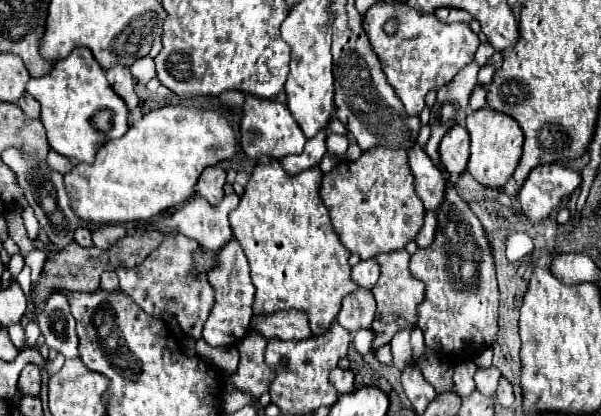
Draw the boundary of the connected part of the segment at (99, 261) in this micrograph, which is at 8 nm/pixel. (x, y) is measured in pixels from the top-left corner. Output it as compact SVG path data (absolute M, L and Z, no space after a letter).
M148 231L148 233L126 235L126 237L118 239L110 249L80 247L78 243L70 243L70 247L66 247L66 251L58 251L58 255L54 259L46 261L37 285L30 292L30 298L44 302L51 294L50 290L56 287L66 287L68 291L94 293L100 287L100 275L102 275L102 271L140 265L146 259L146 255L152 253L162 243L162 239L164 239L164 235L158 235L158 231Z

